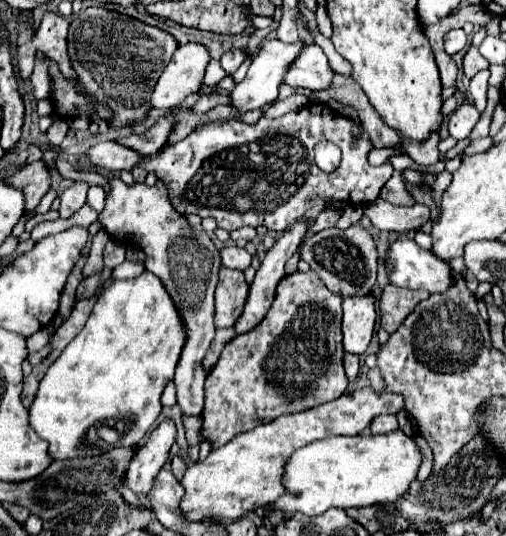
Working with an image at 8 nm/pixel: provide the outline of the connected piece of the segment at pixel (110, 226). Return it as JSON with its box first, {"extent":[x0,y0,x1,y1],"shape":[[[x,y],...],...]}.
{"extent":[99,177,221,415],"shape":[[[109,177],[109,193],[105,197],[105,207],[99,213],[99,223],[113,239],[121,241],[127,247],[141,249],[147,255],[145,267],[157,277],[161,277],[161,281],[169,289],[169,295],[173,297],[173,301],[177,301],[185,327],[189,329],[189,337],[173,379],[177,387],[177,403],[183,415],[199,415],[199,411],[203,409],[205,383],[205,371],[201,367],[201,361],[215,337],[215,287],[221,267],[217,247],[207,235],[195,235],[187,219],[173,209],[169,191],[161,179],[157,179],[153,187],[147,187],[145,183],[127,185],[119,177]]]}

